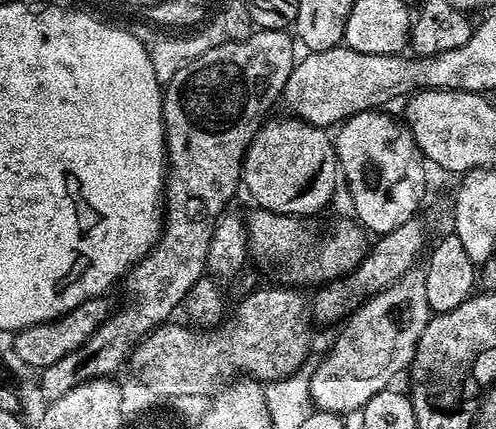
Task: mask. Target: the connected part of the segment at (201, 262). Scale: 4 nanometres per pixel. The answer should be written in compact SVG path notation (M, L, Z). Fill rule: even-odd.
M256 29L248 39L240 43L232 43L230 41L219 41L211 45L207 51L201 53L195 60L189 61L183 68L178 69L172 79L162 88L163 92L163 136L167 142L167 157L165 160L165 182L163 185L163 222L159 232L159 238L155 240L155 245L151 252L144 259L140 259L125 276L125 284L127 283L127 291L131 294L131 300L127 303L127 315L123 311L116 310L107 316L107 319L95 330L93 337L89 337L89 341L85 341L85 345L78 347L73 353L69 353L65 357L61 357L61 361L57 361L53 365L42 368L38 372L39 375L39 395L43 401L52 403L61 397L65 397L65 393L69 393L69 389L73 389L77 385L81 385L85 381L93 381L94 379L105 379L114 376L115 370L119 366L126 364L129 359L129 348L138 343L140 339L144 339L150 331L154 331L156 327L162 323L168 322L172 318L174 311L178 312L183 306L183 299L189 293L189 289L195 283L200 282L204 278L207 270L207 254L209 253L209 241L213 237L213 229L215 222L220 215L228 210L227 202L235 195L235 190L240 190L241 176L243 174L243 158L247 155L247 146L251 140L255 138L257 128L264 122L267 110L276 102L280 102L283 94L283 87L289 81L289 73L294 69L297 62L297 54L295 55L296 44L293 42L292 36L286 30L269 31L266 29Z

